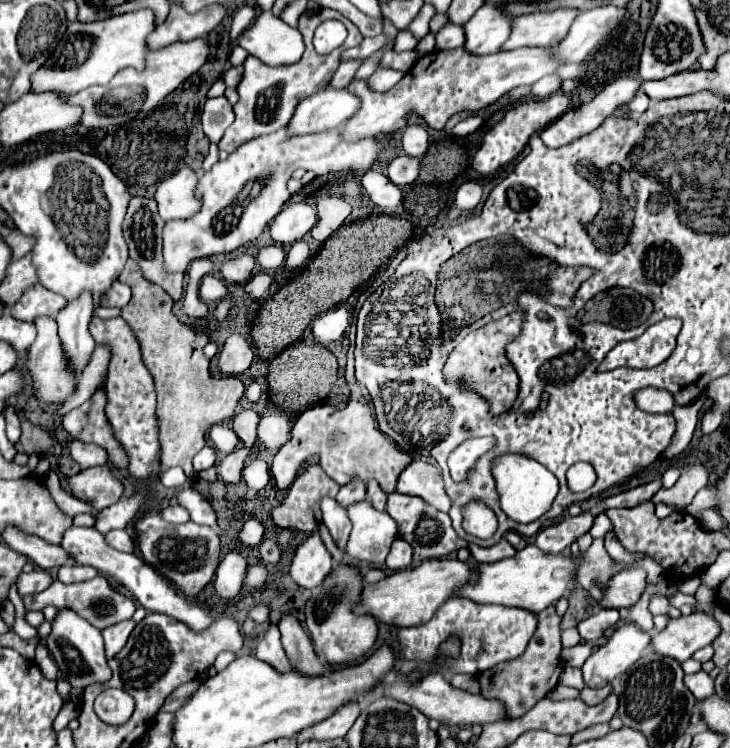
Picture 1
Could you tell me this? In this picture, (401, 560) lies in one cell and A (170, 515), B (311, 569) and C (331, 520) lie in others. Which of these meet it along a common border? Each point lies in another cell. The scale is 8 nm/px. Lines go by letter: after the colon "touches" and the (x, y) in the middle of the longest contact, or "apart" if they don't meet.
A: apart
B: apart
C: apart

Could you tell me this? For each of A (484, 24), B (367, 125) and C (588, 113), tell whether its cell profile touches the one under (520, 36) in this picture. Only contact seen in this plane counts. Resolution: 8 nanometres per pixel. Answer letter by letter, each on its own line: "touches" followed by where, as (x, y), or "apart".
A: touches (510, 33)
B: touches (527, 46)
C: apart

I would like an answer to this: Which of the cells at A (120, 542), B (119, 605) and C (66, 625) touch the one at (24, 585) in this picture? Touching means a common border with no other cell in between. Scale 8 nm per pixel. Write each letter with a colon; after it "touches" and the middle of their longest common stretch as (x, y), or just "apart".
A: apart
B: touches (39, 592)
C: apart

